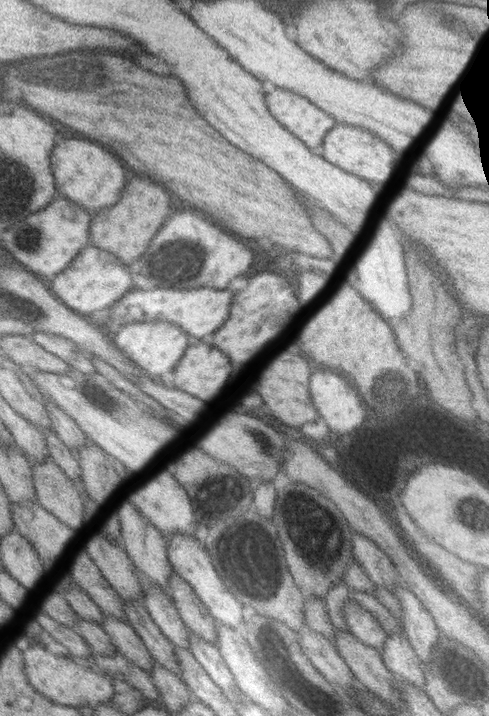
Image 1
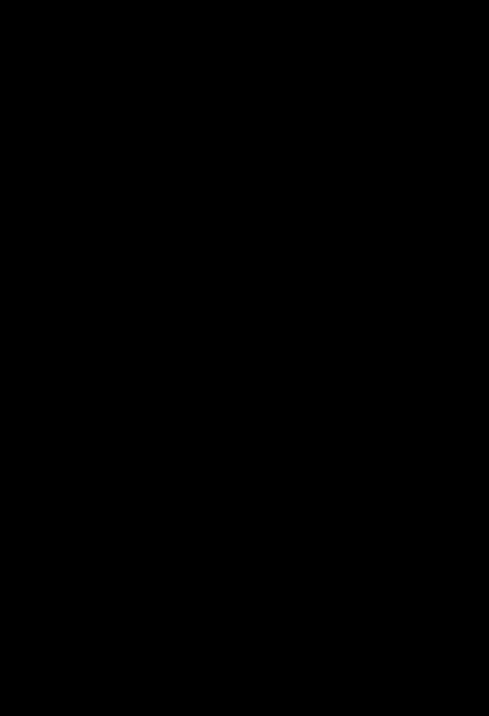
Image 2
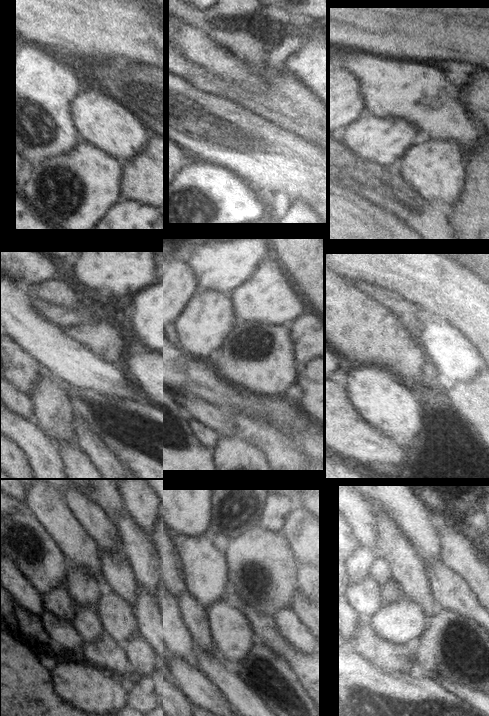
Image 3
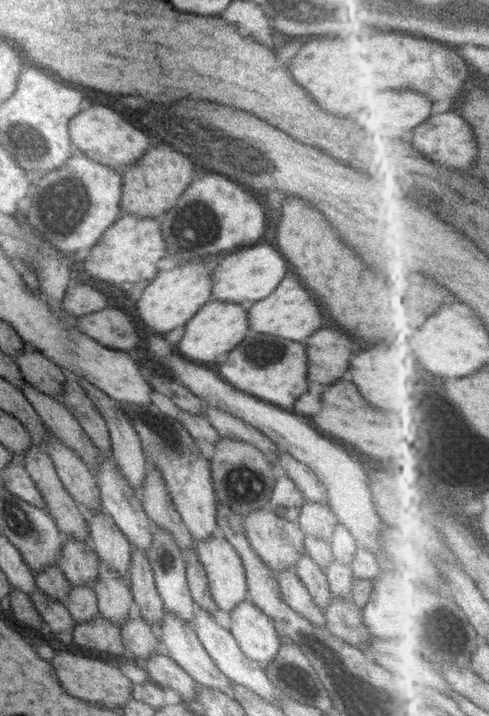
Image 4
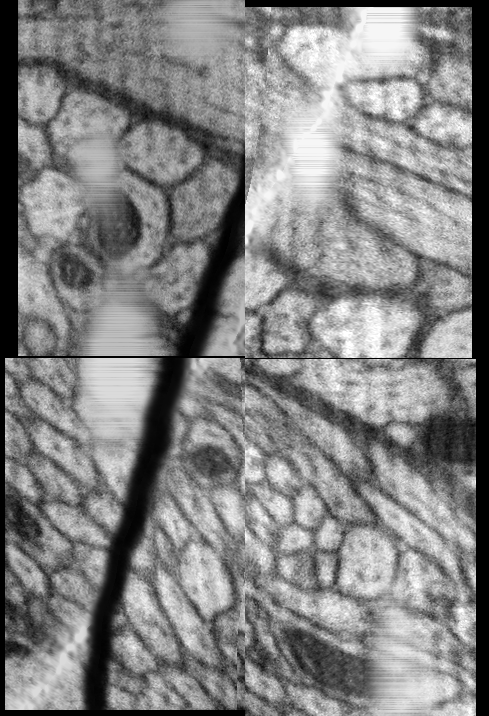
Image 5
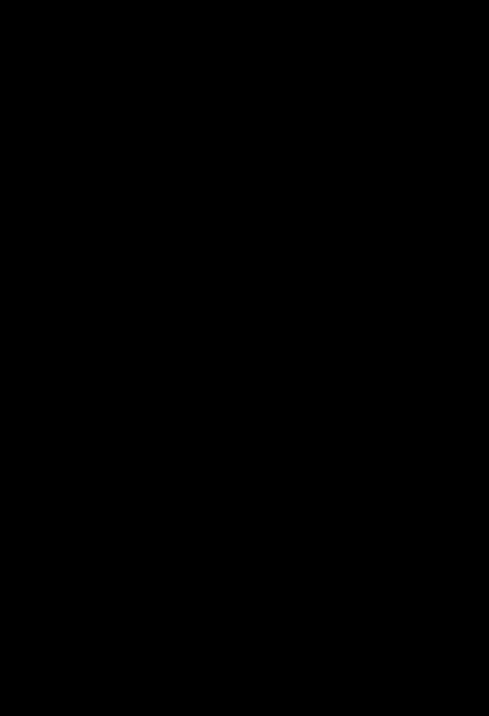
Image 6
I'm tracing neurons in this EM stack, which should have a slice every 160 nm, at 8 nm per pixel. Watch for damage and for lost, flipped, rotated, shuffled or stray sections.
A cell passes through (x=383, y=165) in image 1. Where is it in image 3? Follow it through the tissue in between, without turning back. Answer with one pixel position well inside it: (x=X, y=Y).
(x=381, y=141)

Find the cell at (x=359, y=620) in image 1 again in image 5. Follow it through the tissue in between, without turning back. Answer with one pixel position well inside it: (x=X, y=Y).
(x=367, y=559)

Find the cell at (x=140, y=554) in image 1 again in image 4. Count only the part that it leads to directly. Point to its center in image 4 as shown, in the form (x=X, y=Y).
(x=127, y=447)

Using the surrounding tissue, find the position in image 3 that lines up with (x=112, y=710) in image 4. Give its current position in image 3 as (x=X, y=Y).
(x=110, y=710)

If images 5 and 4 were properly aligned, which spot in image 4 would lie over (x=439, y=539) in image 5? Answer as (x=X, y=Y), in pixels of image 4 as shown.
(x=460, y=565)

